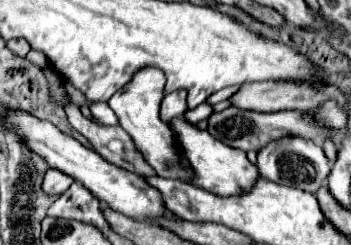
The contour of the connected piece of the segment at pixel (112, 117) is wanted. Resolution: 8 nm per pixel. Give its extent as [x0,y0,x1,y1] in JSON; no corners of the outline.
[90,102,118,126]

